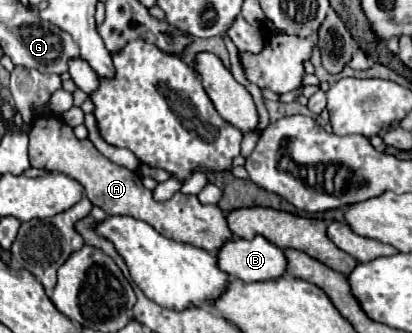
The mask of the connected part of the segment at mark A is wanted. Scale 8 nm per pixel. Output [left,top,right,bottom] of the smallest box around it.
[30,114,232,254]

